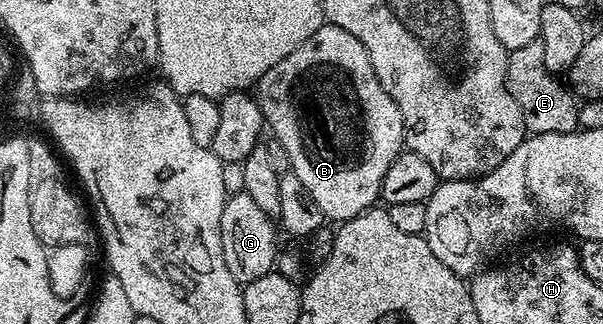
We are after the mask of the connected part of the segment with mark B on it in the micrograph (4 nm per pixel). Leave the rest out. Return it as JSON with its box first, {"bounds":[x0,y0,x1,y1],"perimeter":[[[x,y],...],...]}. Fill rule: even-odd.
{"bounds":[253,22,405,222],"perimeter":[[[324,22],[317,34],[305,38],[293,54],[281,58],[273,70],[259,79],[253,95],[270,135],[285,146],[291,171],[301,178],[301,183],[305,185],[305,190],[309,190],[317,206],[321,206],[323,217],[328,221],[342,222],[376,207],[381,182],[385,180],[389,166],[393,166],[405,148],[403,119],[401,110],[397,110],[397,102],[393,102],[385,86],[381,86],[365,46],[361,46],[349,30],[341,30],[341,26]]]}

